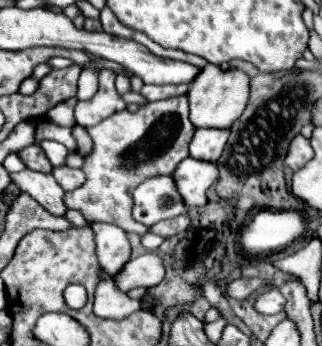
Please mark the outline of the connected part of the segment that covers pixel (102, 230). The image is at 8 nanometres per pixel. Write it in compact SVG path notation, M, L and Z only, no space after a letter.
M92 224L92 230L98 262L110 276L114 276L114 272L118 272L118 268L122 268L122 264L126 264L126 260L130 258L126 232L112 224Z

